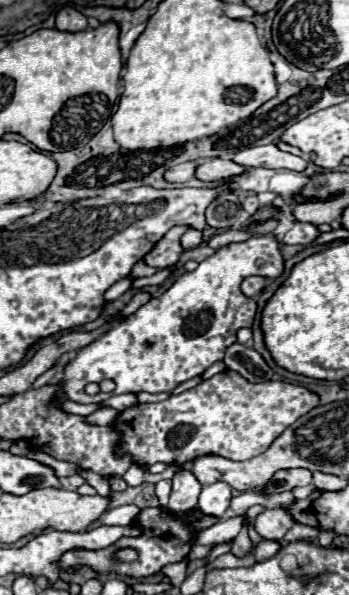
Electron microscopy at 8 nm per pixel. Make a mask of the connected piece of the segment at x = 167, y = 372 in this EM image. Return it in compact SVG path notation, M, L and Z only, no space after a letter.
M254 236L246 242L216 250L202 260L194 272L184 272L162 296L152 298L90 346L78 350L58 380L62 392L78 404L106 400L106 392L98 392L96 396L84 392L88 382L102 380L116 384L112 394L136 394L140 390L152 394L172 392L178 384L204 374L216 360L222 360L224 350L236 342L236 332L244 326L252 326L256 302L242 294L240 282L256 274L278 278L282 272L284 258L274 236Z

